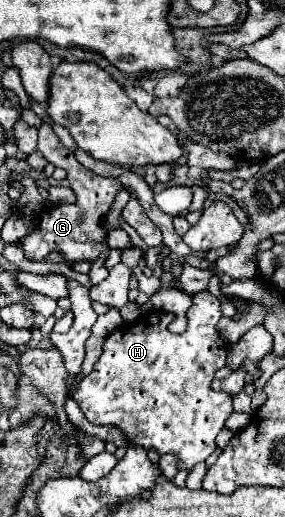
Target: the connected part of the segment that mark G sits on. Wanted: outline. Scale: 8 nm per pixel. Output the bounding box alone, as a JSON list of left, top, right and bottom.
[19,169,123,261]

